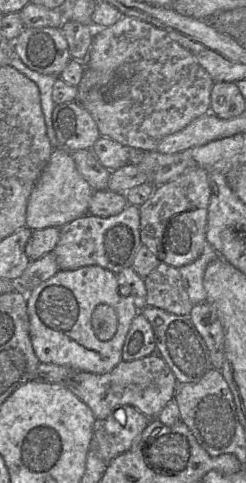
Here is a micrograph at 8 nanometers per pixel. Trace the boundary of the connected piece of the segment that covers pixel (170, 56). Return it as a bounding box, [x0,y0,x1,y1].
[78,16,214,152]

